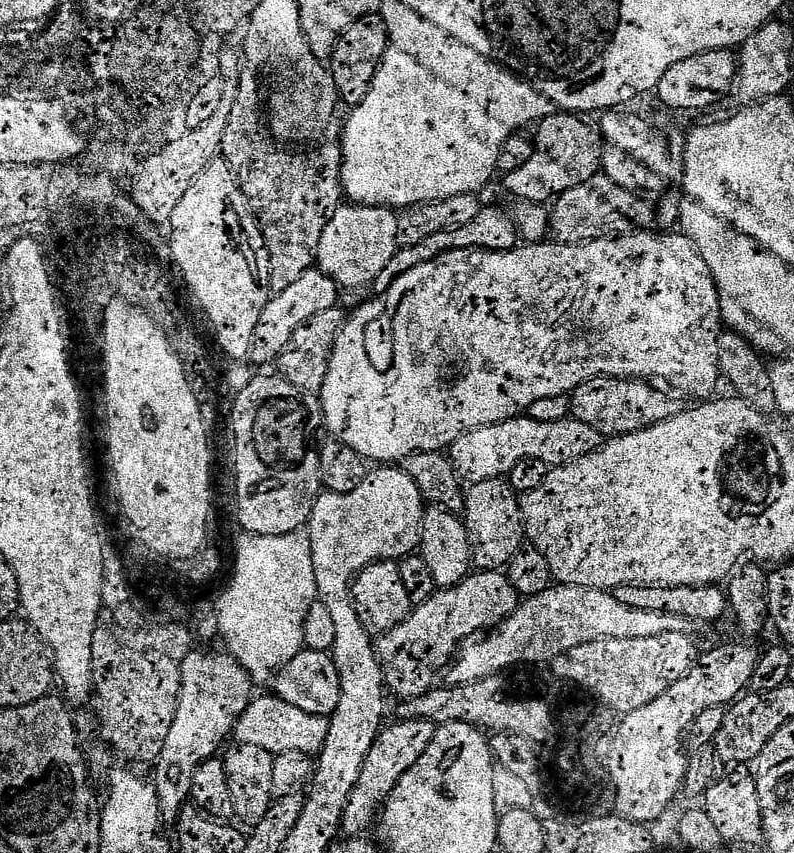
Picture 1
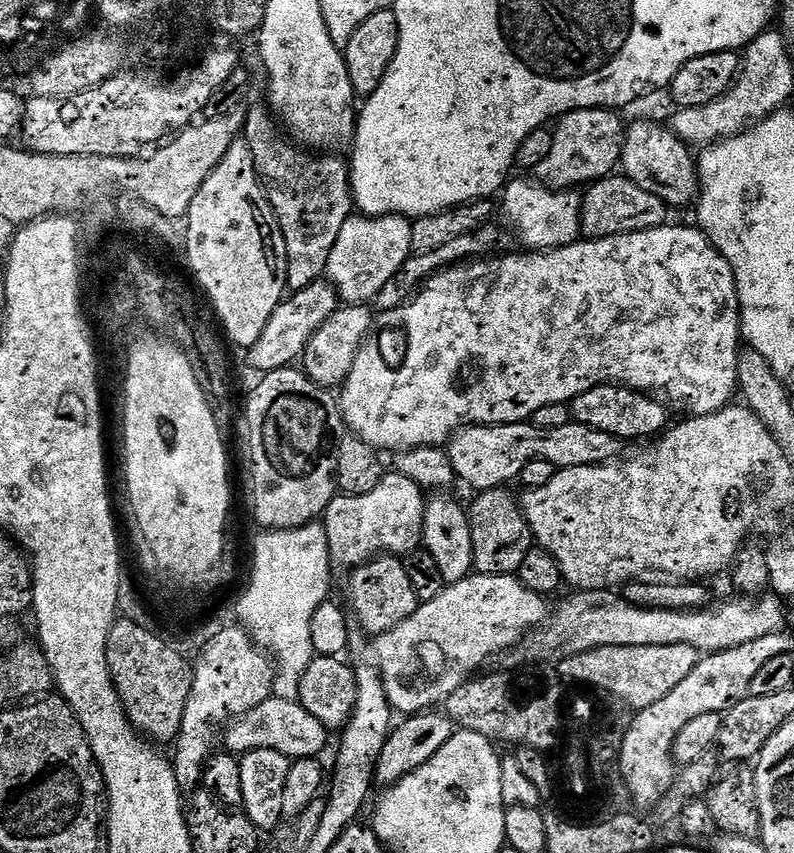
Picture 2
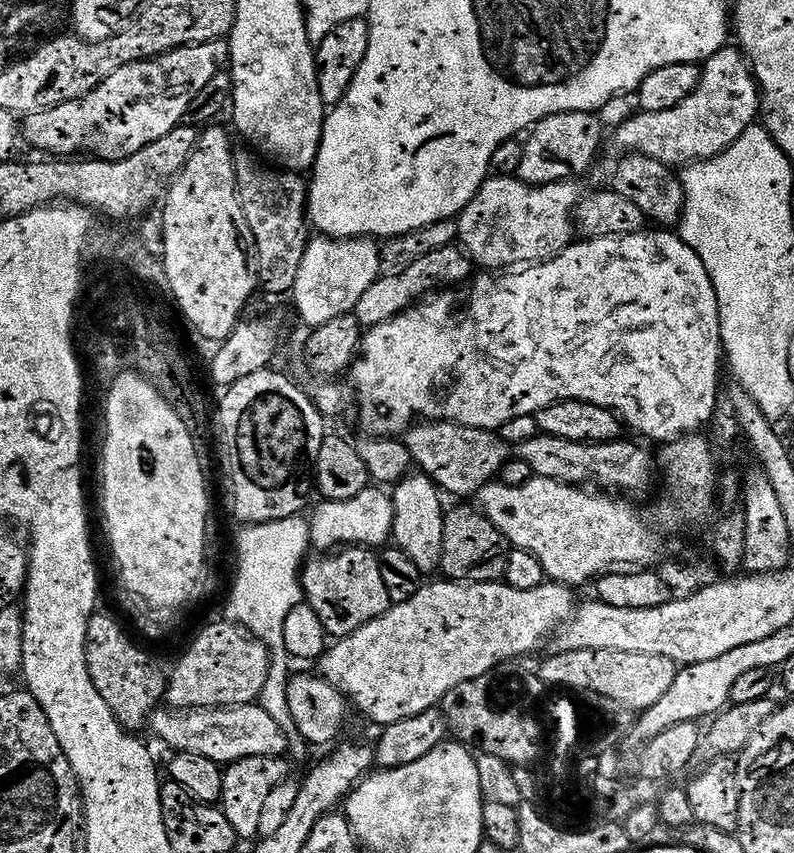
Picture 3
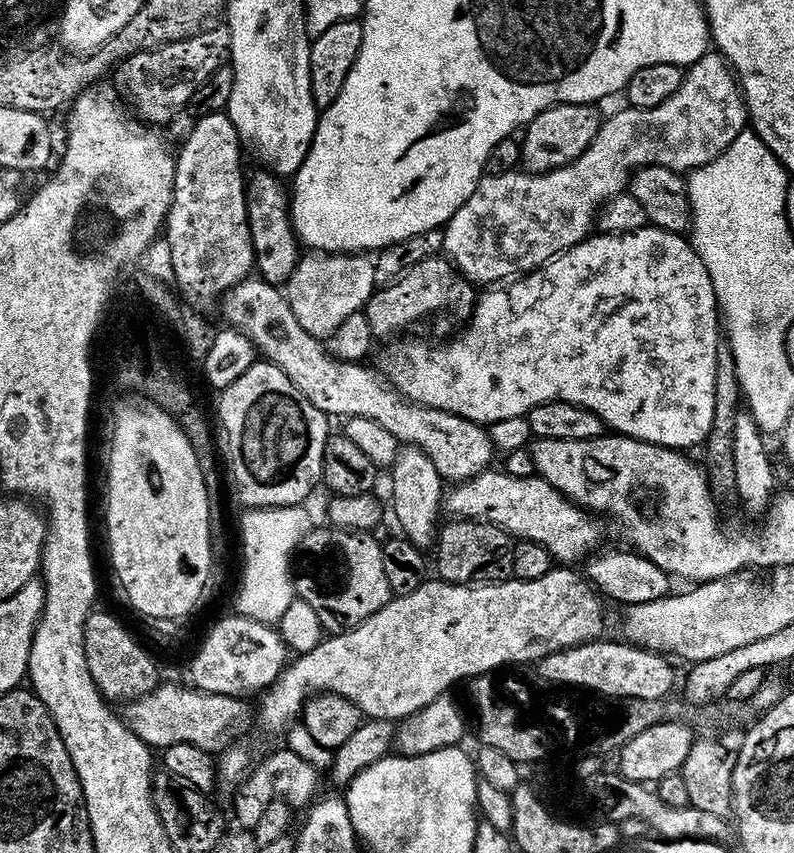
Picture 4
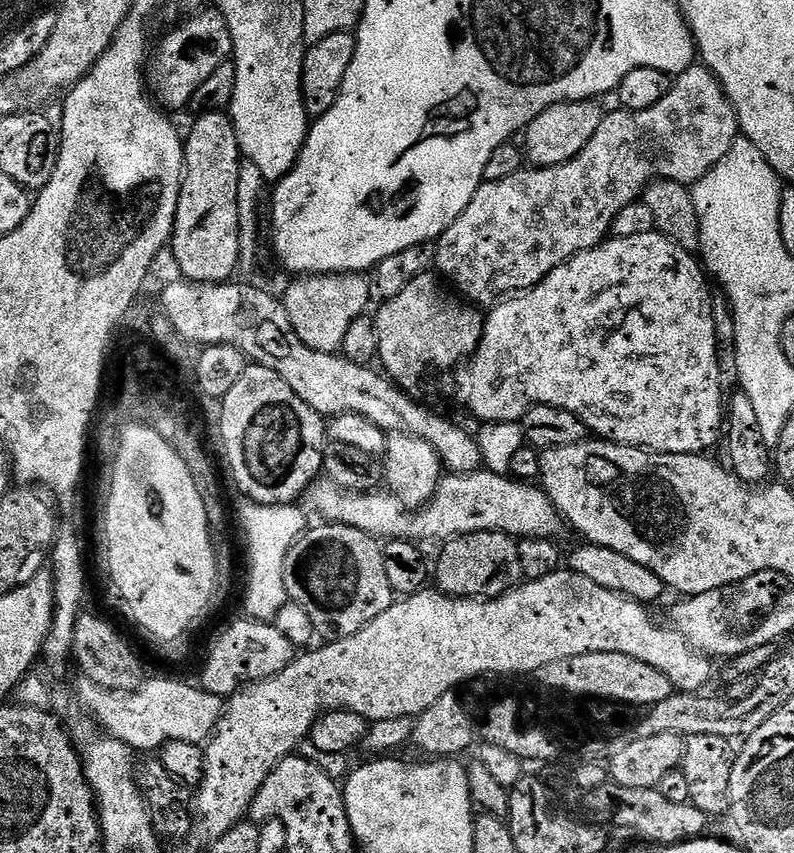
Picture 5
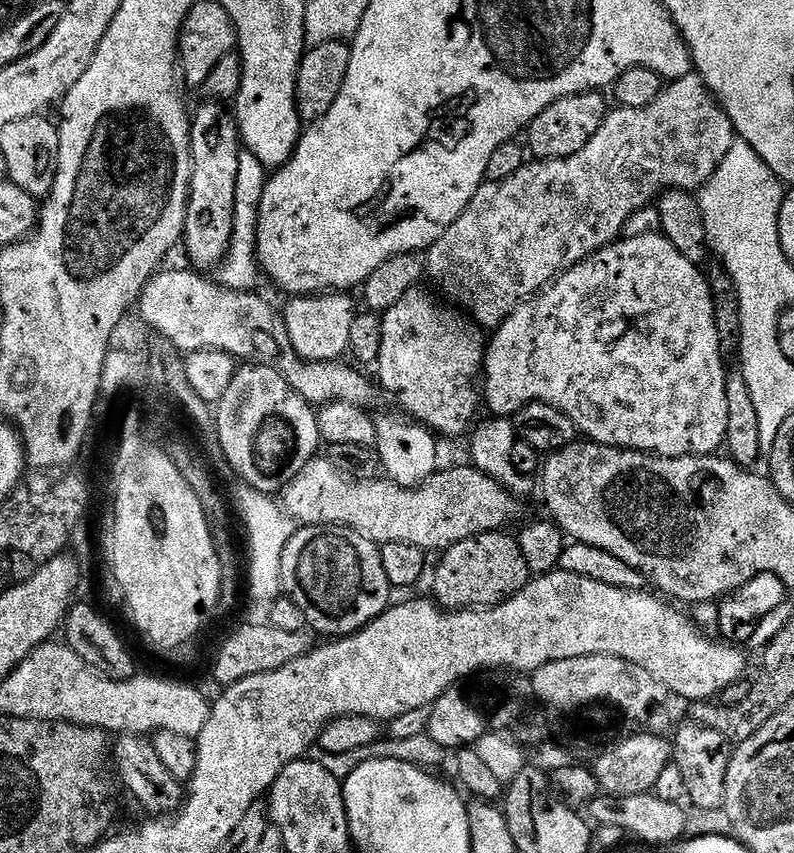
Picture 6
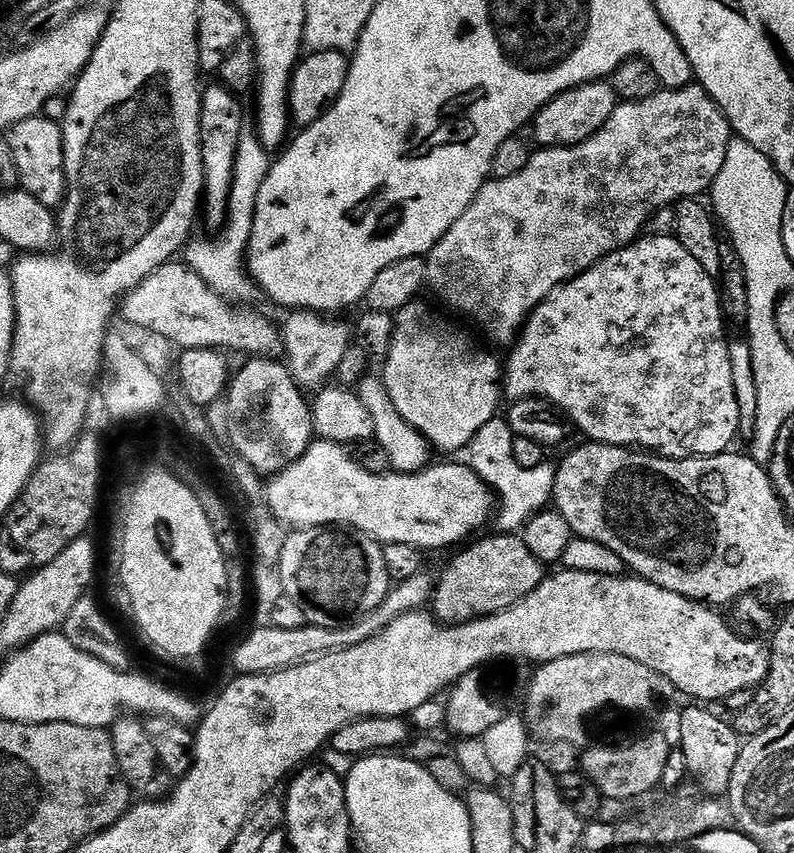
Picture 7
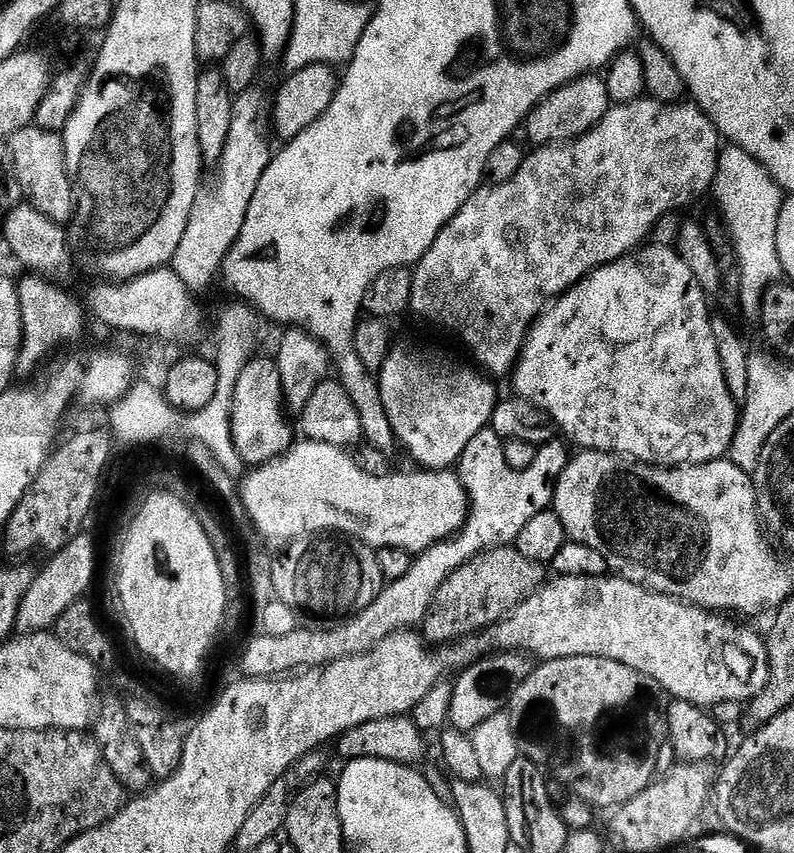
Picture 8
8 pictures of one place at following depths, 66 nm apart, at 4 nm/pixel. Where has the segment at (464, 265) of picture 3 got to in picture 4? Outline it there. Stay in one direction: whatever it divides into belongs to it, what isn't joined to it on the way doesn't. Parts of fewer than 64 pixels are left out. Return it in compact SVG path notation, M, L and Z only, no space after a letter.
M443 255L431 256L426 262L418 262L418 266L411 268L393 284L381 287L372 295L366 309L372 335L377 341L391 341L404 334L399 332L404 332L407 328L438 315L439 312L448 312L451 308L471 309L474 304L472 291L473 285L457 270L451 260Z

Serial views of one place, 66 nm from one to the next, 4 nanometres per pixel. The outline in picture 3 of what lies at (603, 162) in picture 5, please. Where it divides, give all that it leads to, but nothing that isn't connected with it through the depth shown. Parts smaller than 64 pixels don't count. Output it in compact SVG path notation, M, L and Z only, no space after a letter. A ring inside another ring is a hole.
M725 46L718 50L718 54L703 61L700 81L690 98L686 98L678 107L670 110L640 112L635 115L617 130L618 147L625 148L625 153L640 153L669 166L687 166L696 163L697 160L709 160L722 154L747 128L757 123L761 115L760 89L744 53L739 47ZM492 176L484 181L484 185L478 190L478 194L474 194L472 201L464 207L463 212L458 217L458 240L462 245L465 252L477 265L480 264L481 269L484 270L512 270L517 266L531 266L533 264L541 263L545 260L553 260L558 253L564 251L569 244L574 240L574 213L577 204L580 203L582 196L581 193L576 193L575 183L572 180L563 180L557 184L538 184L530 185L524 180L517 178L516 176Z

